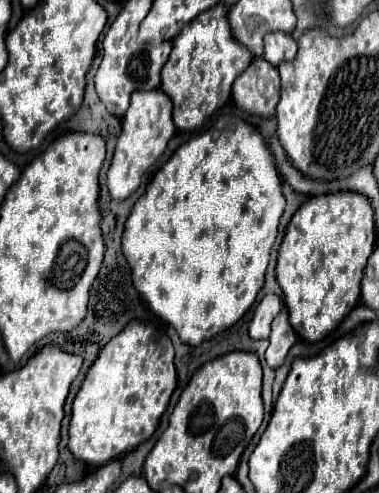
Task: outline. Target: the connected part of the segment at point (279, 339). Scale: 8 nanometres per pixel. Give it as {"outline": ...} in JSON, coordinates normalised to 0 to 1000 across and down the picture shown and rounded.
{"outline":[[[747,623],[741,635],[726,643],[720,659],[715,659],[715,684],[710,684],[710,704],[699,716],[699,728],[710,736],[715,748],[731,748],[747,740],[768,700],[784,692],[784,680],[773,671],[773,663],[763,659],[763,635]]]}

